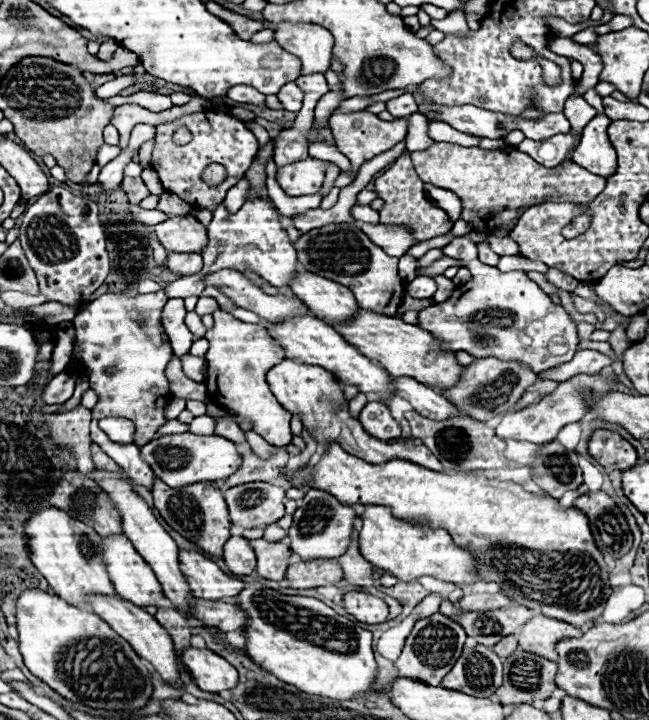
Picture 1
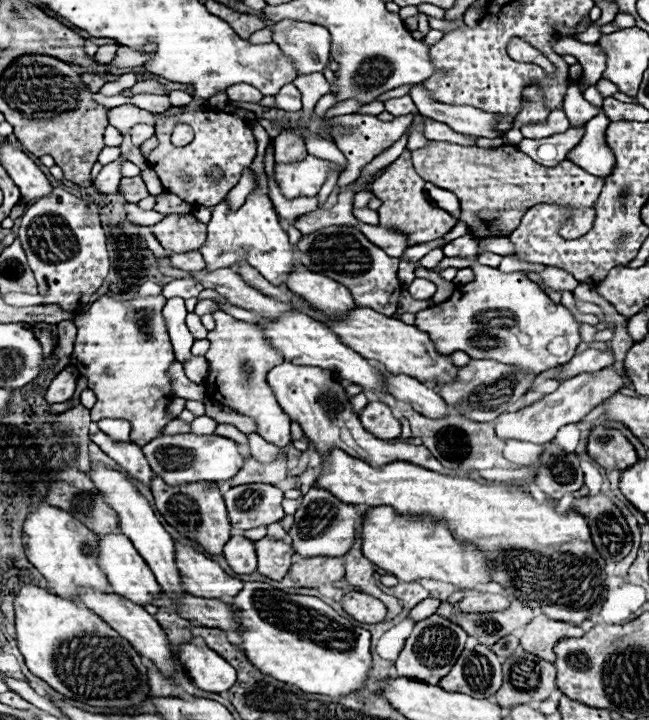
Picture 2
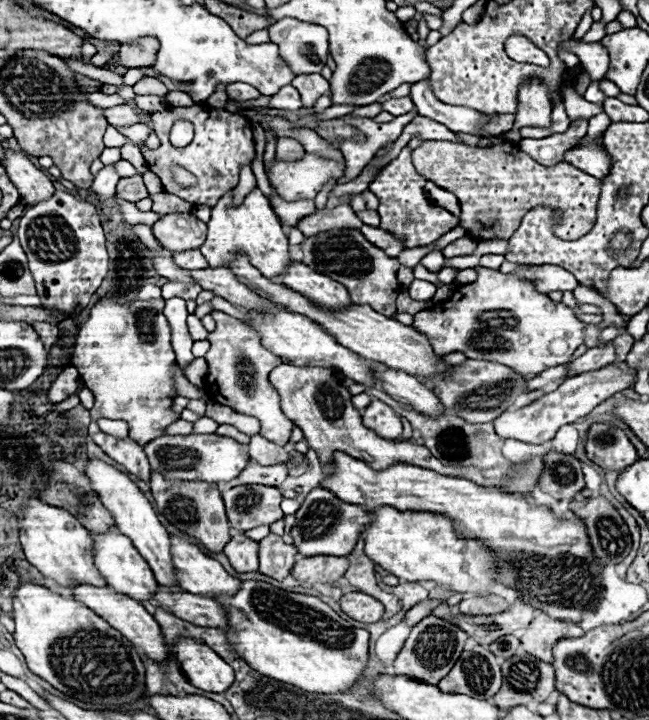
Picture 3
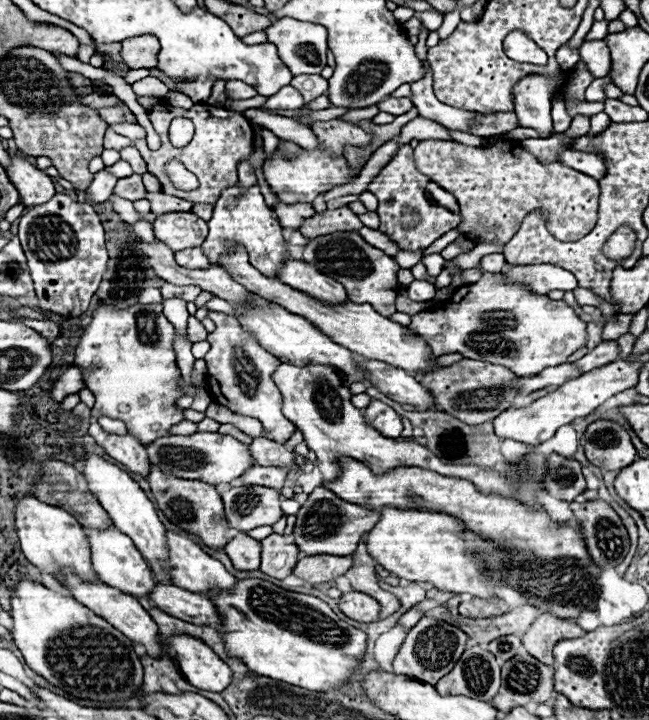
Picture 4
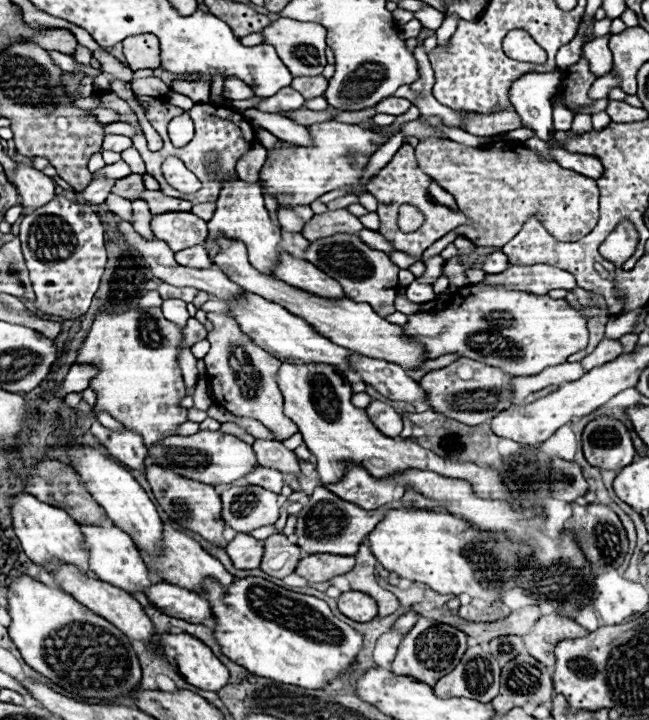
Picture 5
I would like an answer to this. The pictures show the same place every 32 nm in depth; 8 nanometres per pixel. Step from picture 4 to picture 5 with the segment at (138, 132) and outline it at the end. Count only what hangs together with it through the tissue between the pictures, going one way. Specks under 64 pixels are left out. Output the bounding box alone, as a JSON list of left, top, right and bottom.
[105,122,138,138]

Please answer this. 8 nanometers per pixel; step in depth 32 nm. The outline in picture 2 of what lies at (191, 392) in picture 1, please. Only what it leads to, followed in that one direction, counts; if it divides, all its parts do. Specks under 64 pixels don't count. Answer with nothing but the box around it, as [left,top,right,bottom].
[168,360,206,400]

